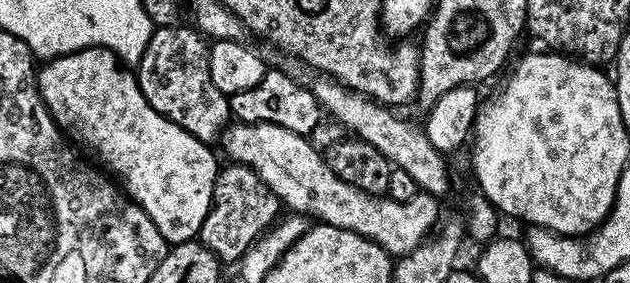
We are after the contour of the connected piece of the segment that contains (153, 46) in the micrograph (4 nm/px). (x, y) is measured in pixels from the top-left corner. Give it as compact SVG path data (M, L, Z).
M158 26L135 66L144 98L155 111L206 143L222 132L231 119L228 94L219 91L211 77L208 40L192 26Z

